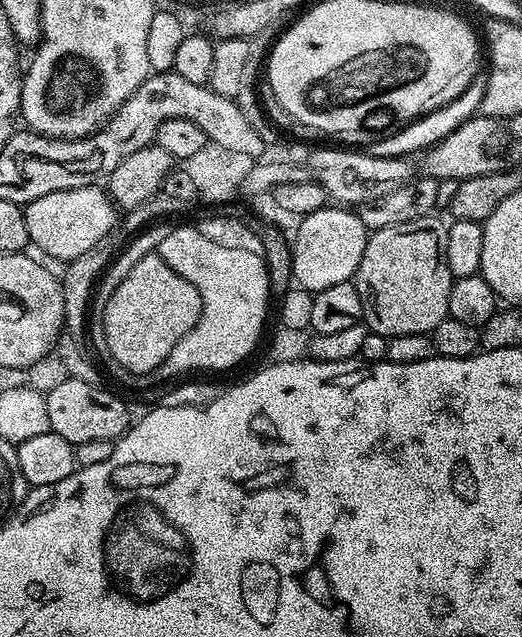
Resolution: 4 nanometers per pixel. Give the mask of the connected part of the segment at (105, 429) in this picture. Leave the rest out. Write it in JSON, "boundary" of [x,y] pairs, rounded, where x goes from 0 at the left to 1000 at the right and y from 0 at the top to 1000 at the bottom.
{"boundary":[[[119,593],[96,615],[90,615],[90,656],[100,678],[113,688],[128,688],[128,694],[151,699],[159,694],[184,694],[188,688],[222,692],[239,683],[249,670],[247,647],[239,634],[216,615],[199,606],[169,604],[138,593]]]}

